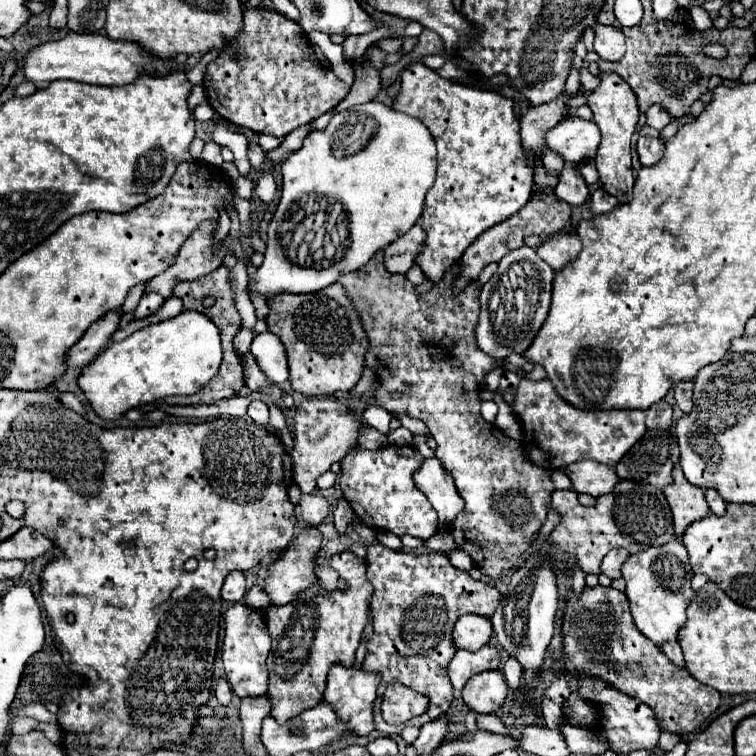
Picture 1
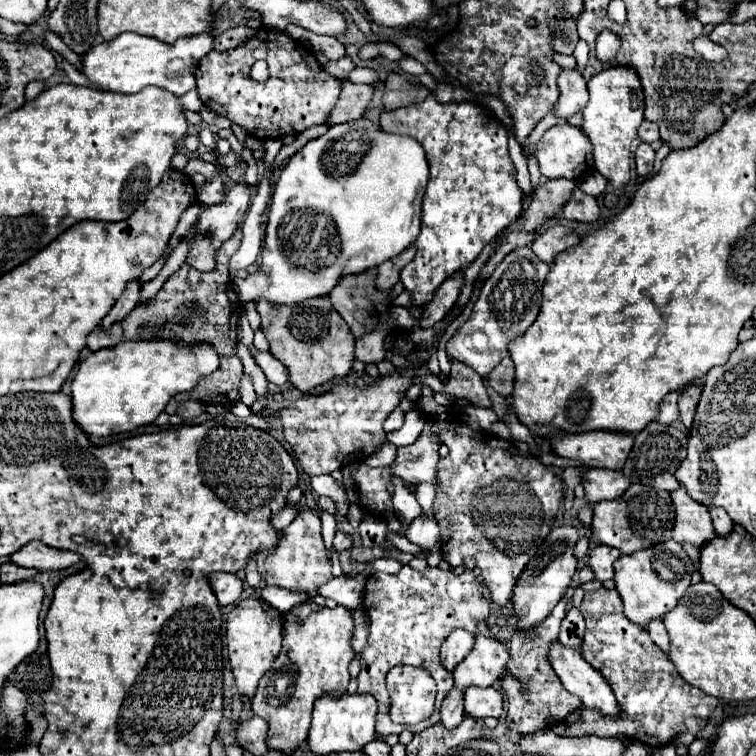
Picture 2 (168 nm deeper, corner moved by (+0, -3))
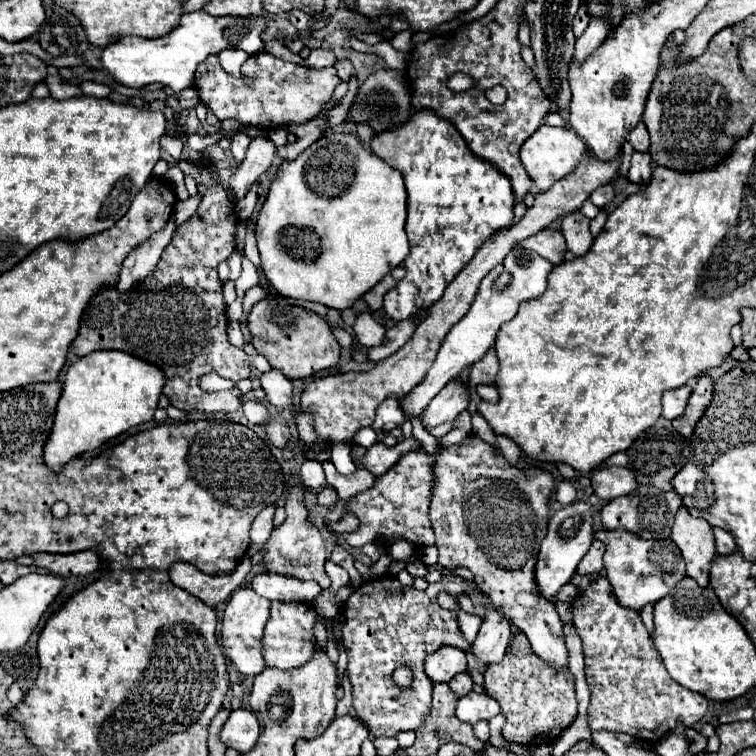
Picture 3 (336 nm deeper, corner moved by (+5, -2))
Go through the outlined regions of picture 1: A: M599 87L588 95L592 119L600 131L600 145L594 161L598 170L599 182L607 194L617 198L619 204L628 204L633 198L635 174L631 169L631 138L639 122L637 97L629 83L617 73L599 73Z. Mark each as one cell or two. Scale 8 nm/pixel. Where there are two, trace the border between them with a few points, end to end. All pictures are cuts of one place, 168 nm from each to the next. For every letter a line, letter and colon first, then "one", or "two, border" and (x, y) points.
A: one

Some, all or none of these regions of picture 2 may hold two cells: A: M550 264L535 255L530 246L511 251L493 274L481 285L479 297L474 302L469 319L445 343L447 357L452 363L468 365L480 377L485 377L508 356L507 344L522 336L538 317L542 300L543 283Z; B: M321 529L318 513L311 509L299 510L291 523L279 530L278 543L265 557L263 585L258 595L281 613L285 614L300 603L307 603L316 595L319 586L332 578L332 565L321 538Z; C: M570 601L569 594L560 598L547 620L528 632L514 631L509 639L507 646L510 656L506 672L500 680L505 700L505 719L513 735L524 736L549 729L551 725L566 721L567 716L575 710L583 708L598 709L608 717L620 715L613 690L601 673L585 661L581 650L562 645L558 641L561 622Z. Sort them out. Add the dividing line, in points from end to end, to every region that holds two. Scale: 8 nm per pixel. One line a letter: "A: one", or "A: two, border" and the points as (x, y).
A: one
B: two, border (263, 584), (278, 585), (292, 591), (304, 591), (310, 597)
C: two, border (557, 638), (547, 649), (547, 660), (560, 683), (575, 694), (584, 707)

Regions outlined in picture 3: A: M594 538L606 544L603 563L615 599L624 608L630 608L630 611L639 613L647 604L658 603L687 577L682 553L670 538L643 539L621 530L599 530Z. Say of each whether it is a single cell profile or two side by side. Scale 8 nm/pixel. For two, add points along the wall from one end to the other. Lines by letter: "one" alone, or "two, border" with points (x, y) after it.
A: one

